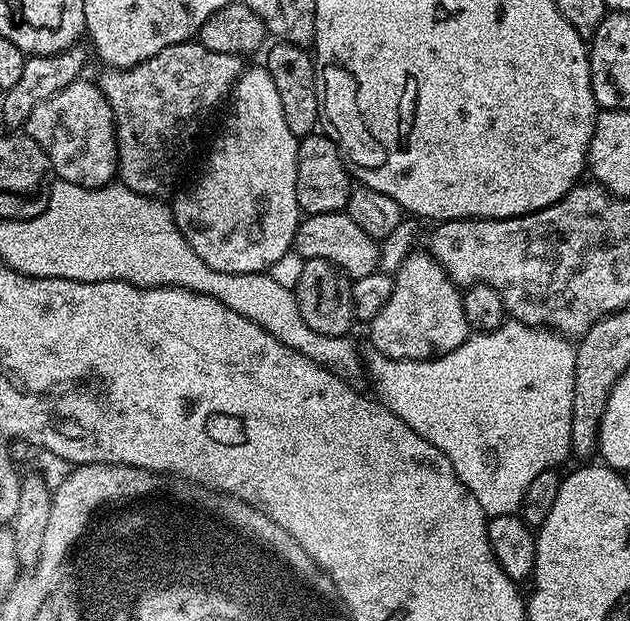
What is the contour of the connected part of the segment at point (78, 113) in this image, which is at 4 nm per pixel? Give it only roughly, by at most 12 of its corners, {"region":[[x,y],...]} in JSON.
{"region":[[74,80],[24,132],[61,181],[98,190],[118,142],[101,87]]}

